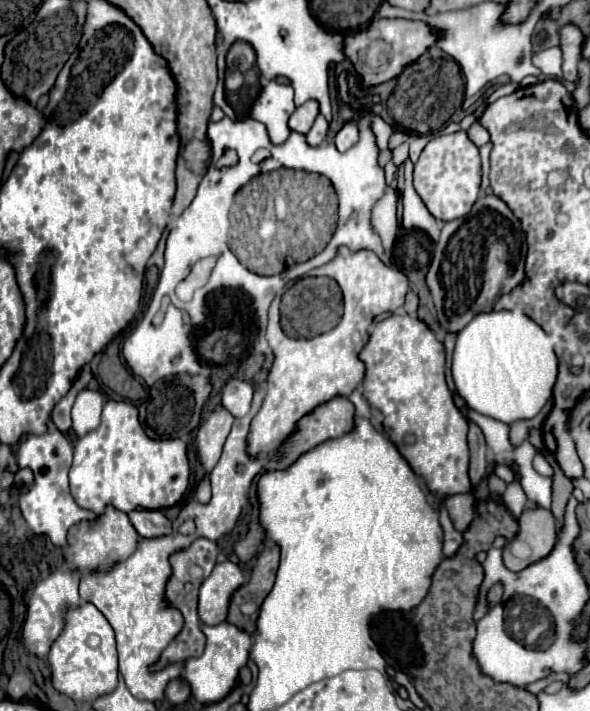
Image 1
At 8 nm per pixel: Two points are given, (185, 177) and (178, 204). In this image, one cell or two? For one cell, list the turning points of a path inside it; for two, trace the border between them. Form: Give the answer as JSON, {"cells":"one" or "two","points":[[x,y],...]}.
{"cells":"one","points":[[182,191]]}

